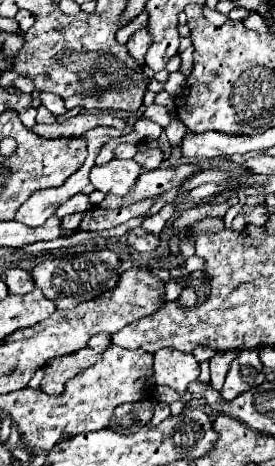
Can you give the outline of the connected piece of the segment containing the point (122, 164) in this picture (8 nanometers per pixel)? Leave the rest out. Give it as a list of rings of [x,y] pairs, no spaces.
[[[113,159],[103,167],[95,165],[91,169],[91,183],[101,193],[113,191],[115,195],[125,195],[137,181],[137,175],[141,175],[141,167],[133,159]]]

